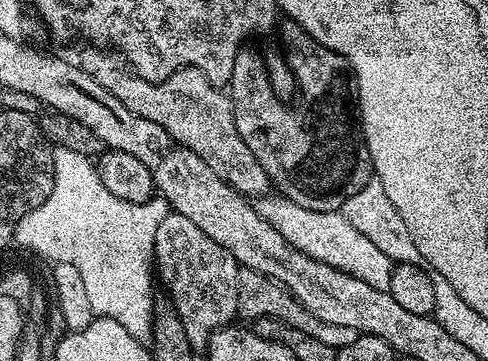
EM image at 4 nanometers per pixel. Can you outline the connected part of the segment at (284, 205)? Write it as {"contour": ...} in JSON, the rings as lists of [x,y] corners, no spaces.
{"contour":[[[278,195],[276,199],[263,208],[263,215],[295,250],[327,266],[349,272],[355,278],[359,278],[359,282],[375,286],[375,290],[389,291],[395,267],[393,261],[387,258],[387,254],[383,254],[383,250],[377,249],[367,237],[359,234],[359,230],[355,230],[355,226],[351,226],[351,222],[347,222],[347,218],[341,215],[340,211],[307,210],[285,196]]]}

